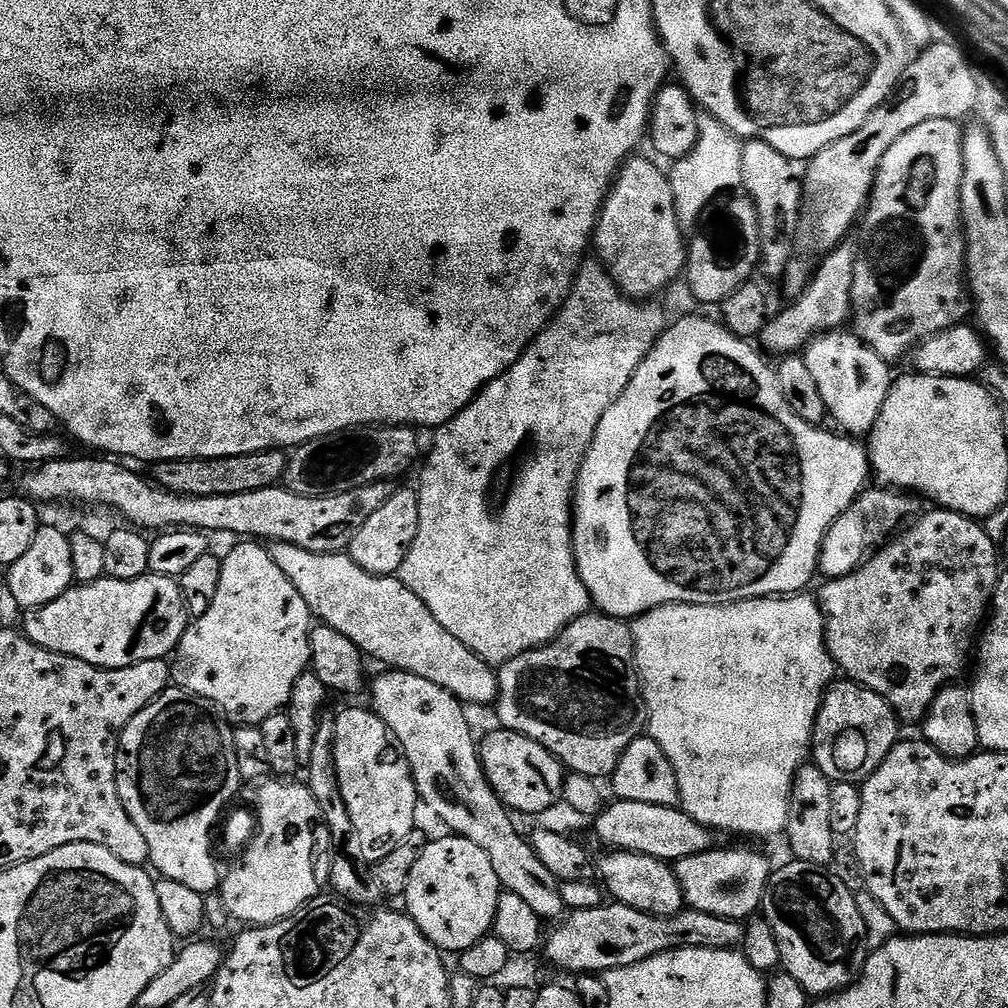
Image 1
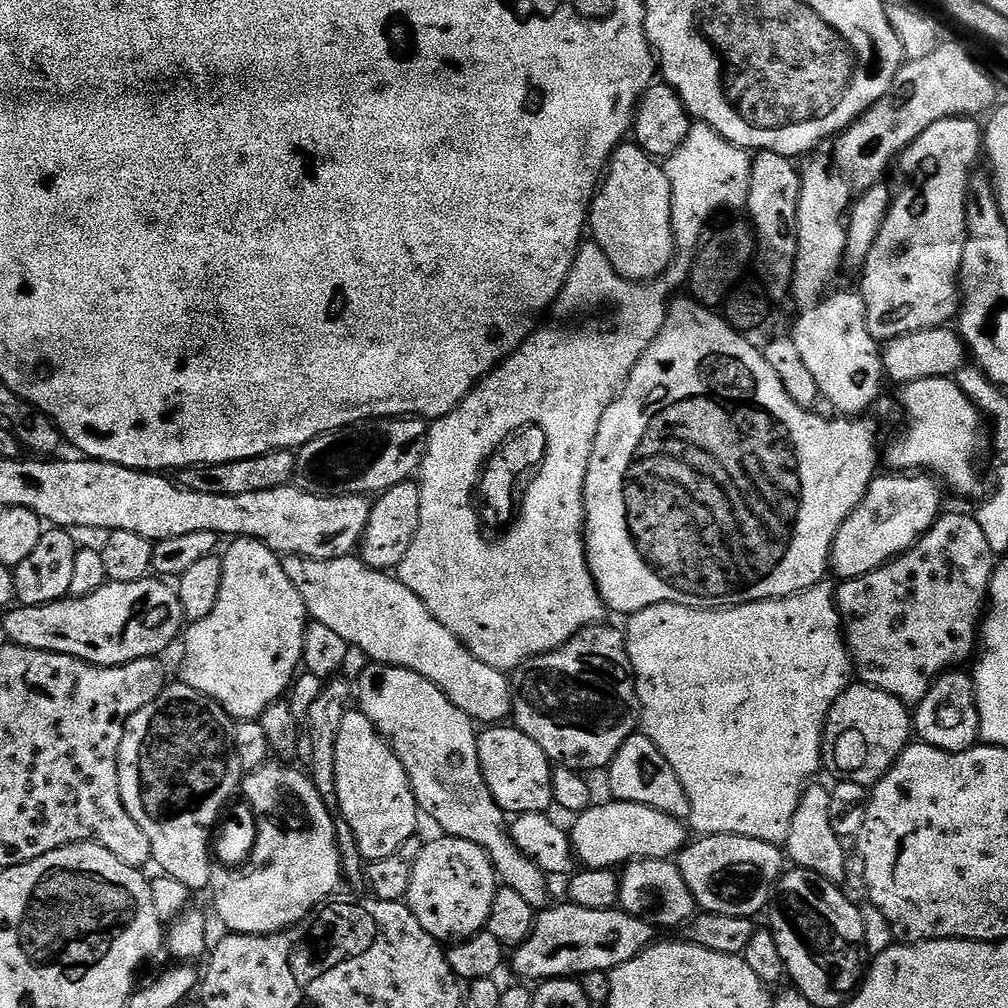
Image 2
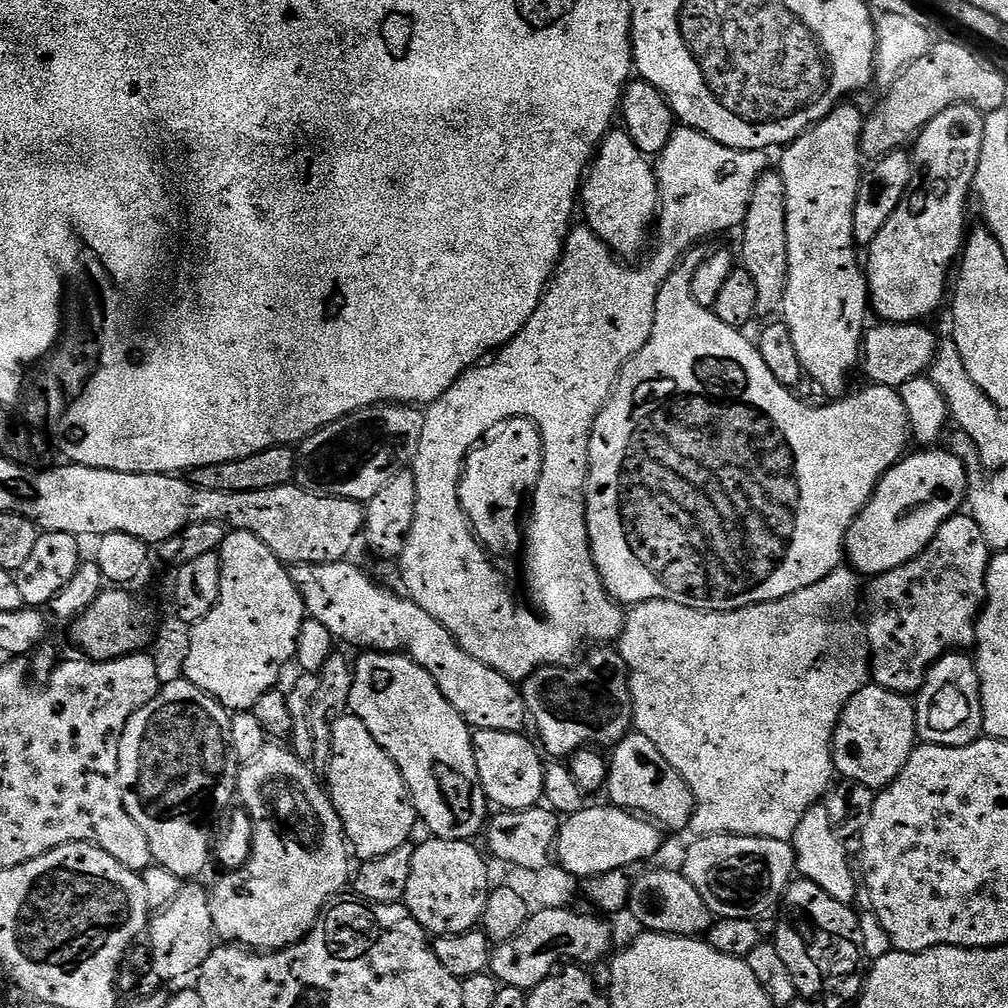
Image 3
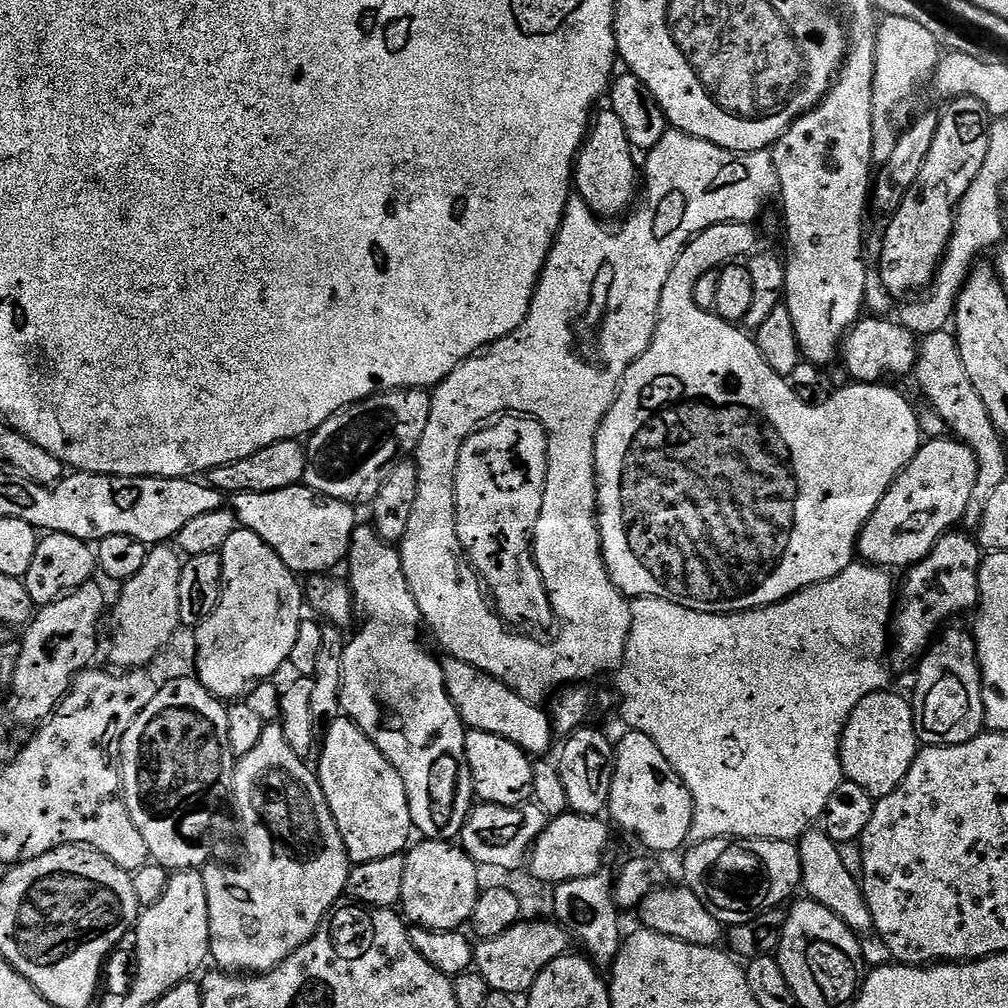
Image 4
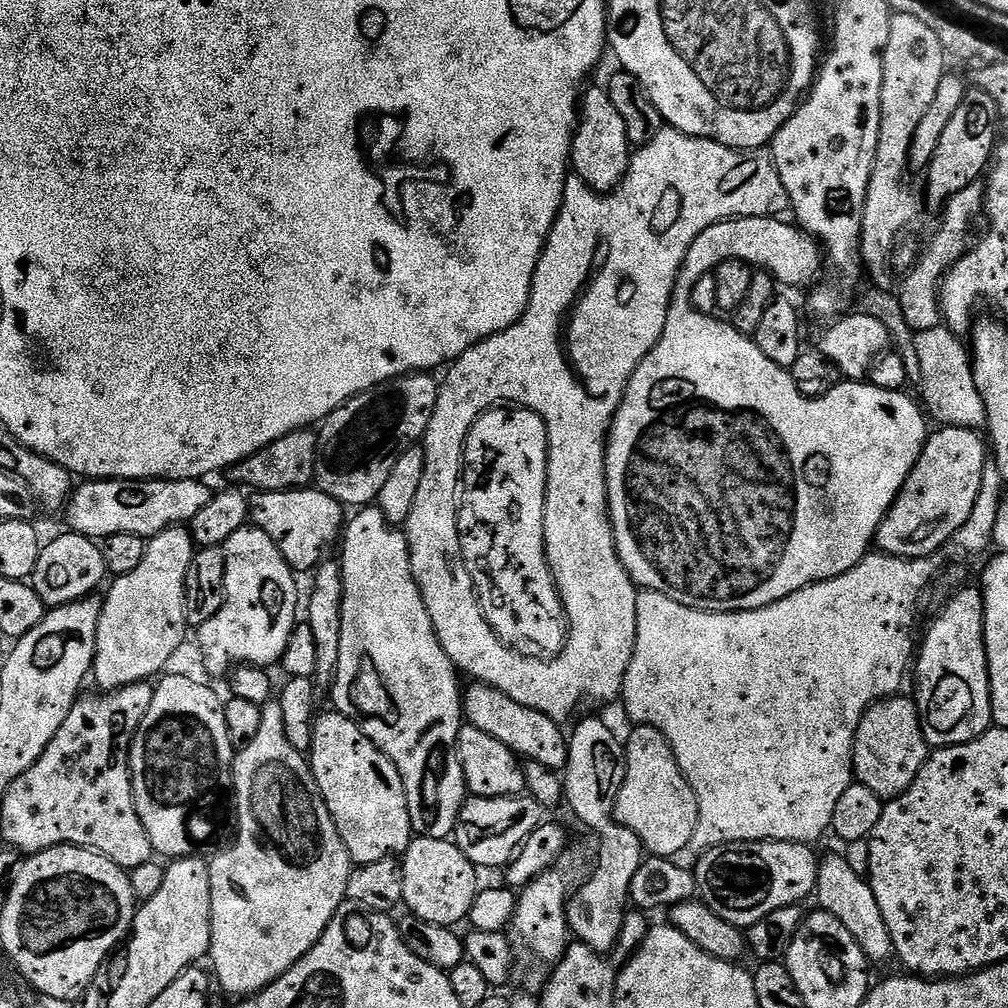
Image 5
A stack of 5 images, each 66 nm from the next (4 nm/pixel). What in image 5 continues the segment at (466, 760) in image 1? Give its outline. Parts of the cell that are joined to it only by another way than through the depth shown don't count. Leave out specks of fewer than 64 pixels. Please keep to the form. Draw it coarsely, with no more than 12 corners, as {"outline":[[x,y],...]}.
{"outline":[[378,507],[338,552],[335,711],[398,770],[417,837],[466,799],[462,683],[407,535]]}

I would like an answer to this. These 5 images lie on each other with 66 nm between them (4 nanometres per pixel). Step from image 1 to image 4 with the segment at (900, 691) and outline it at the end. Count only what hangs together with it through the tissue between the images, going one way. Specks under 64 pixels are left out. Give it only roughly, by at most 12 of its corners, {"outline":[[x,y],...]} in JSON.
{"outline":[[953,530],[903,573],[890,656],[919,661],[979,605],[982,549]]}

